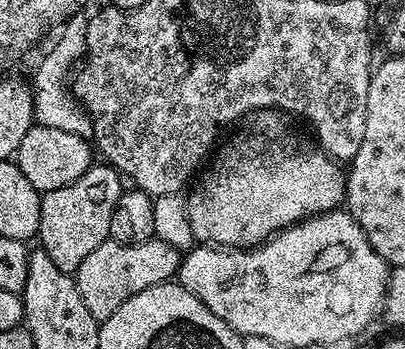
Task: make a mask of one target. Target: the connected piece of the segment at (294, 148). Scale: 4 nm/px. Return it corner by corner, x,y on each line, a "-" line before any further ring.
256,110
246,123
247,130
241,131
232,142
224,141
218,147
217,153
202,171
203,179
201,174
198,181
190,187
191,194
186,195
189,228
193,228
196,243
218,244
223,248
258,246
271,235
294,226
296,222
340,209
344,205
347,197
344,167
319,149
314,141
306,142
305,139
298,138
287,127
286,121
288,119
278,110

